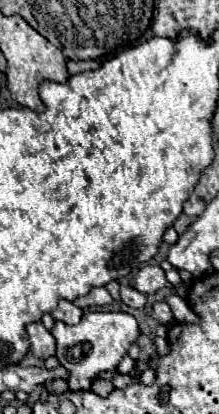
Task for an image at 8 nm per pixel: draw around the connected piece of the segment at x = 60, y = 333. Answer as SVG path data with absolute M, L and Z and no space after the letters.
M86 310L82 320L74 326L64 322L56 322L52 328L52 336L56 338L56 358L64 368L70 370L70 390L88 390L92 380L100 372L112 372L118 362L126 356L128 348L138 340L140 330L138 322L132 314L126 312L90 312Z

